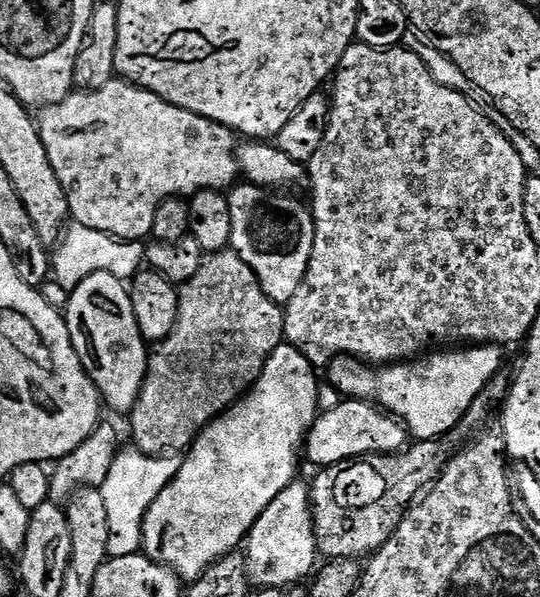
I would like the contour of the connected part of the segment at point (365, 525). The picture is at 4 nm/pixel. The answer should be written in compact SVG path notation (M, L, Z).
M502 371L485 384L460 423L445 436L435 441L414 440L396 455L368 453L366 457L355 457L351 461L322 468L317 482L311 485L318 554L325 559L357 559L362 556L360 553L372 555L385 545L399 527L406 509L437 480L446 463L457 456L462 446L488 426L485 424L489 416L504 406L511 384L510 374L507 373Z

